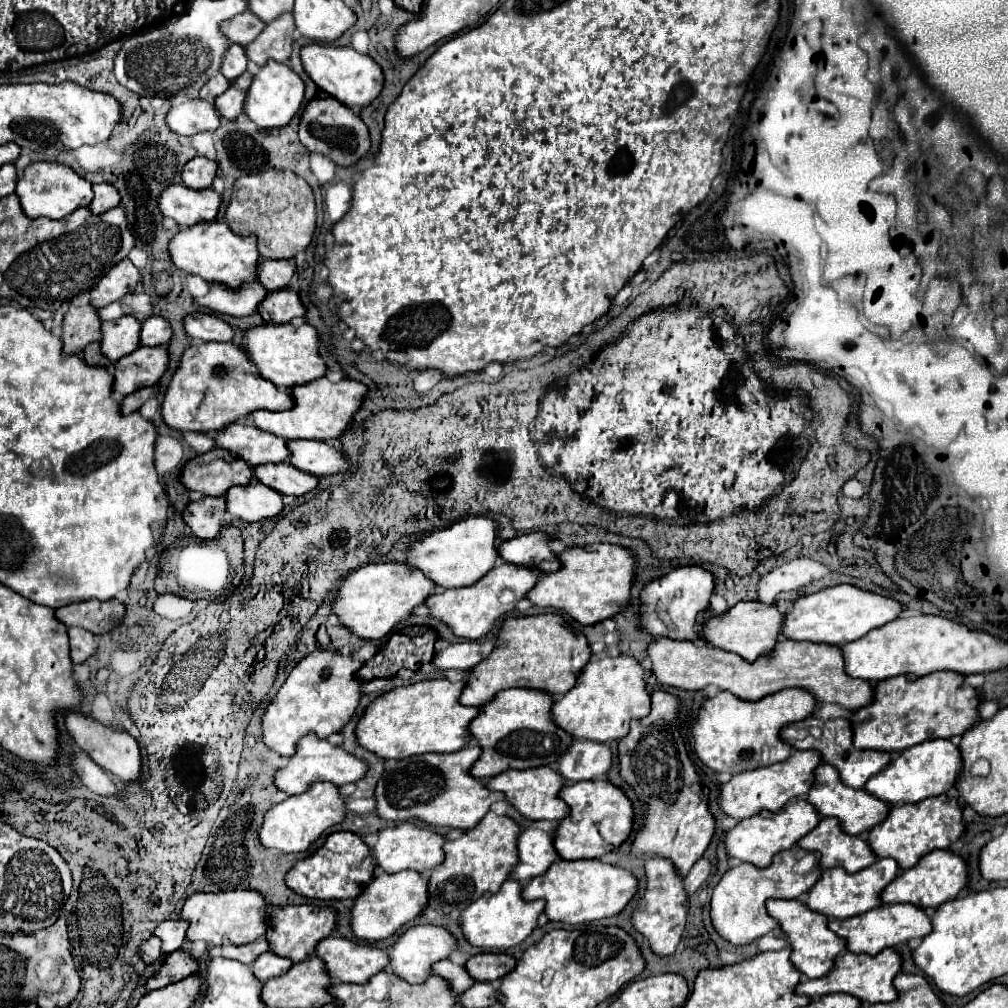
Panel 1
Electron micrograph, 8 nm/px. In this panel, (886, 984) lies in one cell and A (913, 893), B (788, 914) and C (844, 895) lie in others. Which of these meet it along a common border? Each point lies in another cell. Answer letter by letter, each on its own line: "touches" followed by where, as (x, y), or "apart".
A: apart
B: touches (826, 974)
C: apart

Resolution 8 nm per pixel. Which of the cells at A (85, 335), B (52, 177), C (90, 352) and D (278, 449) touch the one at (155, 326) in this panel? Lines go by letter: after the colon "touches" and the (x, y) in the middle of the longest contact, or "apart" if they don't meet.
A: apart
B: apart
C: apart
D: apart

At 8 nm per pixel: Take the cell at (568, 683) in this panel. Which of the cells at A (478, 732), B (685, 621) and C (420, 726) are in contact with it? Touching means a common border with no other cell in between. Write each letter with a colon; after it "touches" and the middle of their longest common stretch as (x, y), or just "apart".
A: touches (521, 687)
B: apart
C: touches (464, 703)

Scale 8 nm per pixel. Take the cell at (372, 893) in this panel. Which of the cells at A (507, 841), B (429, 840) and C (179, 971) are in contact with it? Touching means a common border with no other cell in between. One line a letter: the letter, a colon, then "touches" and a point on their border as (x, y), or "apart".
A: touches (428, 890)
B: touches (402, 870)
C: apart

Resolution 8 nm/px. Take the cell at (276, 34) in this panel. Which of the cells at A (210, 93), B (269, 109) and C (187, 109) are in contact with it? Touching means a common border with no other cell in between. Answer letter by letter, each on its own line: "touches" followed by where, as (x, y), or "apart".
A: apart
B: touches (274, 60)
C: apart

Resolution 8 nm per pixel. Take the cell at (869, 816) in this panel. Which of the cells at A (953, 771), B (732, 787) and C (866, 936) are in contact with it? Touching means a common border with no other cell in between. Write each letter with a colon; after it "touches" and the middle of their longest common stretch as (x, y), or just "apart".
A: touches (877, 797)
B: touches (815, 779)
C: apart

